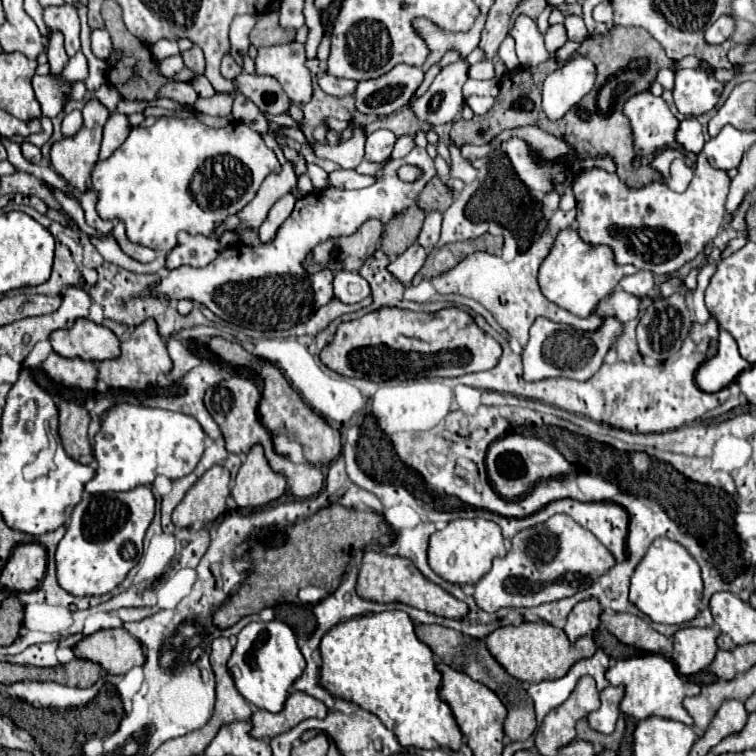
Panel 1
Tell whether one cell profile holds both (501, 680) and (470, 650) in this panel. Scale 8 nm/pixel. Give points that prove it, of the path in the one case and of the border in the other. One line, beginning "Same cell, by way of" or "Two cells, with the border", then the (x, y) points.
Same cell, by way of (488, 662)

